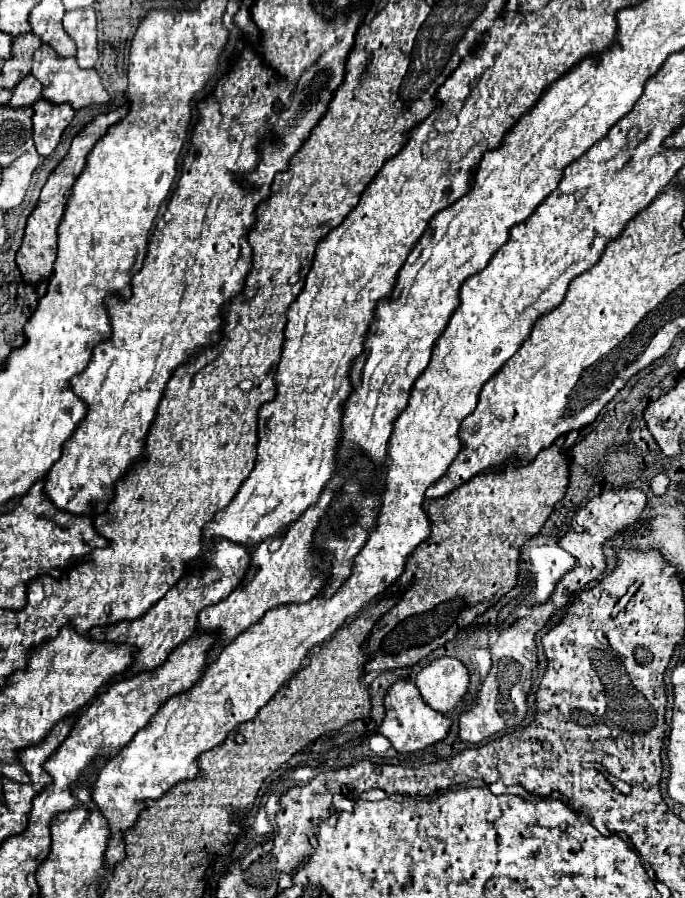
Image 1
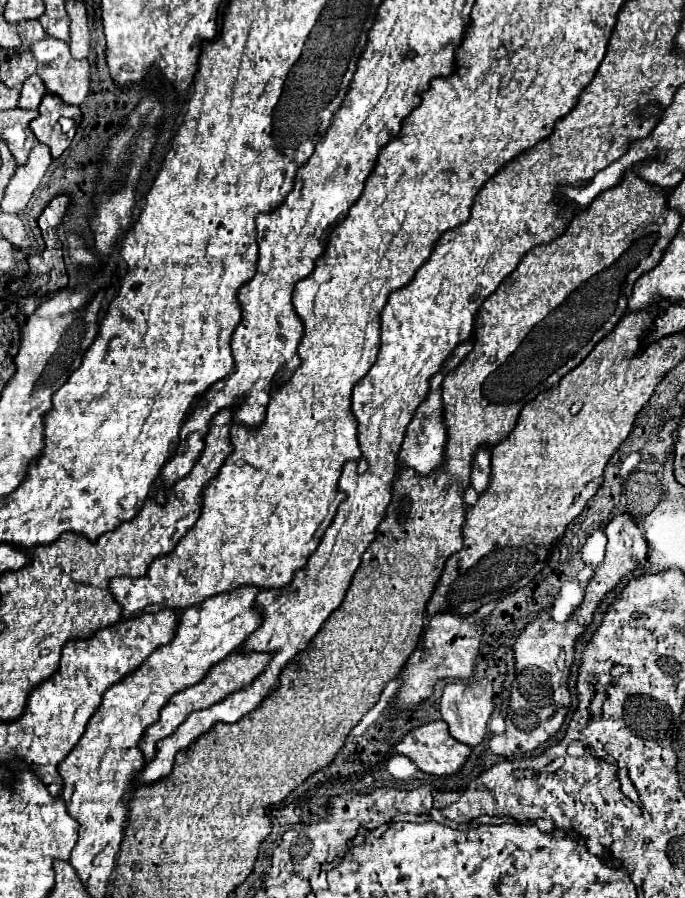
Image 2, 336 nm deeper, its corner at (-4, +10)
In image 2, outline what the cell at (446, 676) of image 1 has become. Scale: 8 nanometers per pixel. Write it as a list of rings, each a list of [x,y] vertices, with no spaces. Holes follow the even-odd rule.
[[[478,680],[478,682],[450,682],[444,686],[442,690],[442,698],[440,698],[440,714],[442,720],[448,724],[450,734],[468,744],[468,746],[476,746],[484,740],[486,734],[486,722],[492,714],[492,684],[490,680]]]

